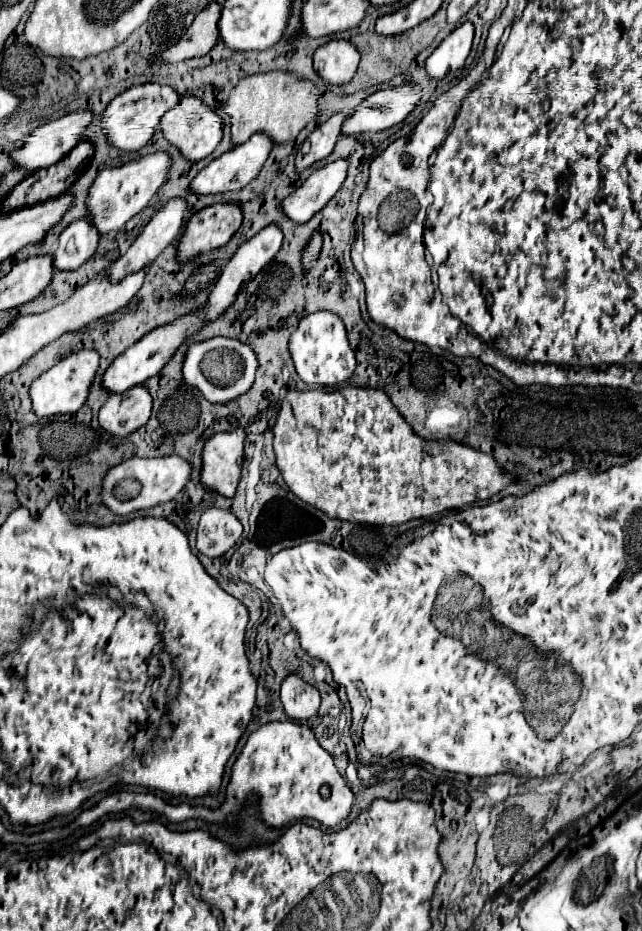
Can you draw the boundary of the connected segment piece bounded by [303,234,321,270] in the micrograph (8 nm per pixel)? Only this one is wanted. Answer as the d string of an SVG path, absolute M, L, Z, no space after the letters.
M315 234L315 236L311 238L305 254L303 254L303 266L305 266L305 270L307 270L307 268L313 264L313 260L319 256L319 248L321 248L321 234Z

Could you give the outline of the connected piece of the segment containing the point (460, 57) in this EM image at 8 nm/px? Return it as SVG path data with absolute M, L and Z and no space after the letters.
M465 22L455 28L425 60L425 72L431 80L441 80L449 72L461 68L469 56L473 42L473 24Z

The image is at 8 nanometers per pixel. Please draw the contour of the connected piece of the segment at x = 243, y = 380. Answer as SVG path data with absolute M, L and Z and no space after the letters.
M217 336L189 346L189 352L183 362L183 378L189 386L195 386L207 400L229 402L245 394L253 386L257 368L259 368L259 360L251 344L241 342L239 338Z

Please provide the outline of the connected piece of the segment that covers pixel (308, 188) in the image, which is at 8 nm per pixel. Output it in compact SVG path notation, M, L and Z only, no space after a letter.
M335 160L315 170L297 190L281 200L281 212L291 222L307 222L337 194L347 176L347 168L347 160Z

